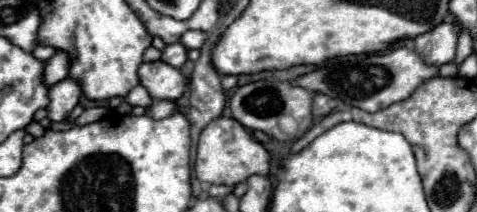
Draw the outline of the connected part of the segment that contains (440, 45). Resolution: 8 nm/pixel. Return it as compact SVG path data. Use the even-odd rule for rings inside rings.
M443 21L427 33L415 37L415 51L431 65L443 65L455 59L457 29L451 21Z

